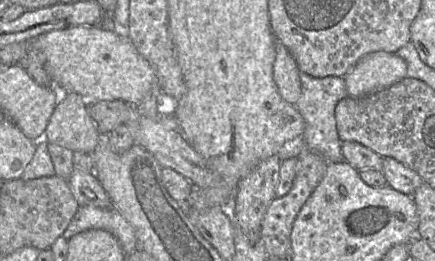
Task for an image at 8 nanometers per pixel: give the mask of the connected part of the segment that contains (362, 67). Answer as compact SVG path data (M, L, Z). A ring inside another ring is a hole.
M378 51L361 58L344 76L347 94L363 97L406 78L407 64L394 53Z

